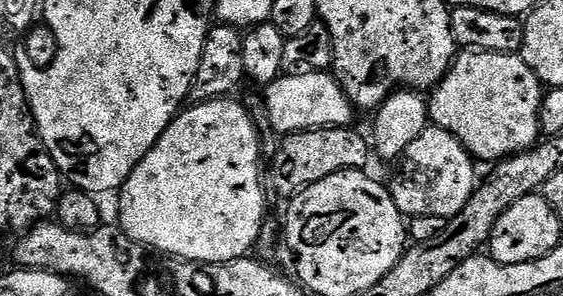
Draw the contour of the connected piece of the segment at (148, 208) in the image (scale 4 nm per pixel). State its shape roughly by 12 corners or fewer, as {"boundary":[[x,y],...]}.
{"boundary":[[184,107],[119,189],[118,227],[197,264],[259,244],[259,131]]}

